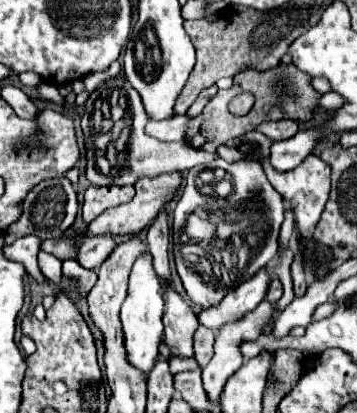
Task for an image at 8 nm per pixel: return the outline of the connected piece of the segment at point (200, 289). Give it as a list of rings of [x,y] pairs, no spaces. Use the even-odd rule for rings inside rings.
[[[184,260],[176,262],[176,269],[190,300],[196,302],[198,308],[208,308],[226,296],[226,290],[220,292],[220,288],[216,290],[211,284],[206,284],[202,278],[198,278],[198,274],[192,268],[188,268]]]

